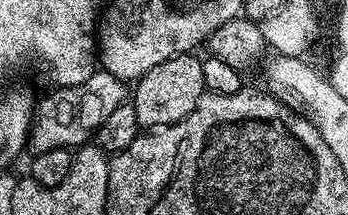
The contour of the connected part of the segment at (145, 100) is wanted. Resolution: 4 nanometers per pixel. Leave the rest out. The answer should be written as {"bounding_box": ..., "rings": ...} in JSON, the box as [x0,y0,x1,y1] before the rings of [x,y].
{"bounding_box":[132,53,207,129],"rings":[[[194,53],[177,55],[168,61],[160,61],[148,73],[144,73],[132,87],[132,102],[136,109],[138,126],[142,129],[170,127],[188,117],[202,100],[207,90],[204,81],[202,59]]]}

